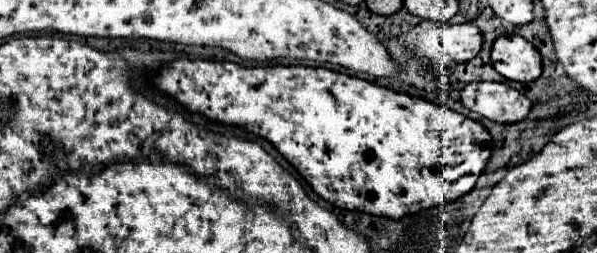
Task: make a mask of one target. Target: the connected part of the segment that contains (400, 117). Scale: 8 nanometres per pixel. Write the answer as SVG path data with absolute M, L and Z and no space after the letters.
M176 60L164 66L154 82L162 92L174 96L188 110L200 112L222 124L242 126L248 132L266 138L292 166L298 168L318 196L346 210L402 218L458 200L474 188L492 152L492 136L480 122L446 106L412 98L326 68L248 68L234 62Z

